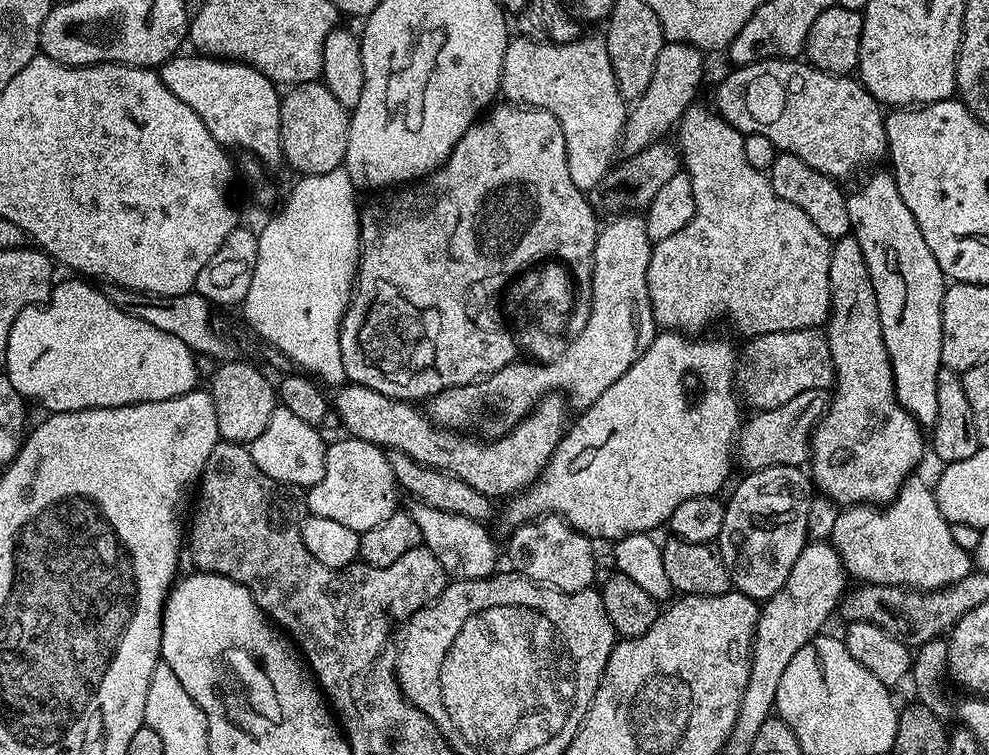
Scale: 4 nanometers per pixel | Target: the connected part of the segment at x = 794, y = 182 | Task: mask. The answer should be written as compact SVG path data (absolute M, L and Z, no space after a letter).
M780 152L774 158L774 166L770 169L770 179L774 186L774 194L779 200L794 202L822 234L828 236L829 241L835 242L843 236L849 235L852 230L850 214L848 213L848 197L845 189L832 177L814 170L814 166L806 166L802 158L789 152Z

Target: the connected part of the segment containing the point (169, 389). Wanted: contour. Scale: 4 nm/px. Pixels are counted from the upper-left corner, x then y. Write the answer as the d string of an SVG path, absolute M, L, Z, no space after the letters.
M84 278L72 279L76 280L64 280L61 284L59 281L44 303L31 304L14 318L2 364L8 367L6 375L14 390L21 392L25 401L37 400L55 414L169 400L197 387L197 357L182 338L174 338L174 334L166 334L166 330L126 314L103 291L99 292L95 283Z

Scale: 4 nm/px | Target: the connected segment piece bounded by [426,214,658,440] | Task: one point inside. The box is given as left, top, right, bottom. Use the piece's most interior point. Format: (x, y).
(621, 325)

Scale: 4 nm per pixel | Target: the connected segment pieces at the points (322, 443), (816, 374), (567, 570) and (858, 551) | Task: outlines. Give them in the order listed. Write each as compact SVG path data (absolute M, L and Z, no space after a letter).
M277 406L270 414L270 422L266 422L266 430L250 445L254 466L280 484L291 484L301 490L313 488L324 473L326 440L320 437L320 431L317 425L302 422L302 418L290 414L290 410Z
M807 328L806 330L790 330L789 332L771 332L770 334L762 334L761 336L753 336L745 344L748 344L748 345L745 346L744 352L742 348L742 363L739 365L739 367L737 367L735 379L738 381L738 388L739 388L739 391L742 393L742 396L743 396L742 391L744 391L745 397L743 396L743 399L746 401L746 404L747 404L746 399L748 399L748 404L750 407L752 407L752 410L763 410L765 408L777 408L778 406L782 406L782 402L790 402L790 398L798 398L798 394L802 394L803 392L805 392L806 390L810 390L811 388L819 388L821 390L828 390L833 387L834 373L832 370L832 359L830 358L830 346L828 345L827 335L825 335L825 333L821 331L820 328Z
M542 516L539 520L530 520L511 529L512 537L508 540L508 560L520 575L557 588L560 592L577 592L593 587L592 579L596 576L596 556L592 553L593 541L574 530L559 516Z
M916 479L905 480L895 500L883 506L873 506L865 502L837 511L830 543L840 555L844 571L851 579L853 576L860 580L856 582L864 584L898 584L901 588L931 590L957 584L973 571L973 557L954 542L952 525L938 510L933 489L929 485L927 488L922 481Z

